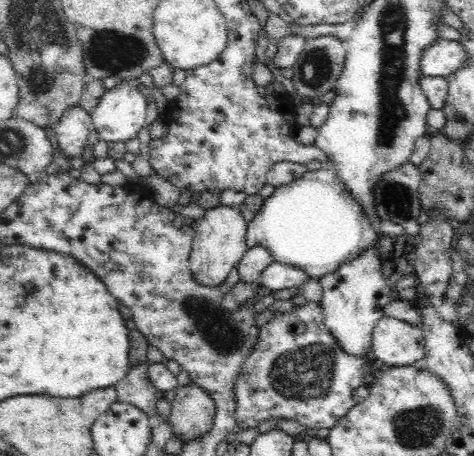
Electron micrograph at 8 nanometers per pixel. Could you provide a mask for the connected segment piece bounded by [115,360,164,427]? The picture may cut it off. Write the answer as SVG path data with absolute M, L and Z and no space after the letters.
M146 360L146 362L131 366L128 374L119 380L115 387L118 400L138 407L150 417L150 424L155 427L164 420L158 416L156 411L157 390L149 381L149 364L150 362Z

